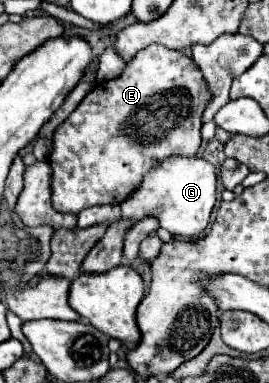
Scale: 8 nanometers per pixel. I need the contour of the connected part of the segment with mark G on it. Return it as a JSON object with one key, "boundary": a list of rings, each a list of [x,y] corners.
{"boundary":[[[168,156],[162,164],[154,166],[142,178],[142,184],[120,204],[122,218],[140,222],[146,216],[158,218],[160,226],[172,236],[194,240],[198,238],[210,220],[210,212],[216,202],[216,168],[204,158]]]}

